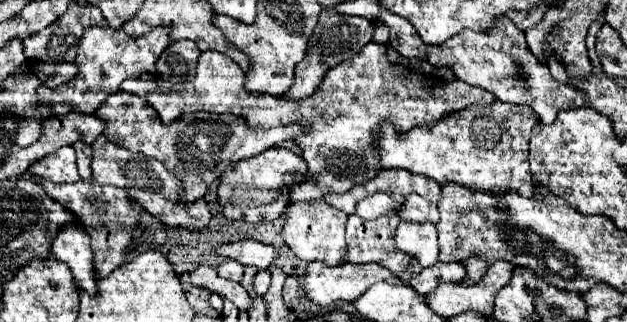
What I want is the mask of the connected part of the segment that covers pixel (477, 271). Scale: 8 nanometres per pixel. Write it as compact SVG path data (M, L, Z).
M473 255L473 257L469 257L469 259L463 259L463 261L459 261L463 267L465 267L465 271L467 271L467 275L465 275L465 279L461 281L463 285L473 285L473 283L477 283L477 281L481 281L481 277L487 273L487 269L489 269L489 263L483 259L483 257L479 257L479 255Z

